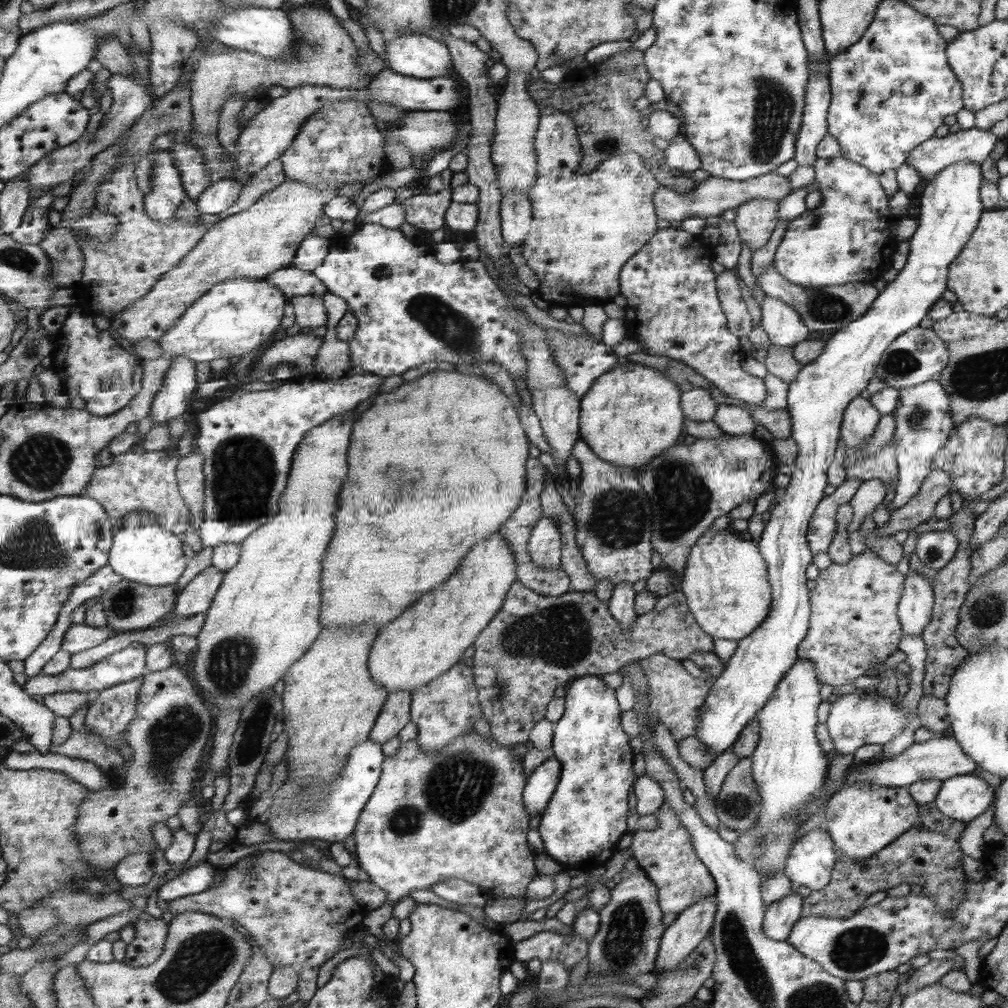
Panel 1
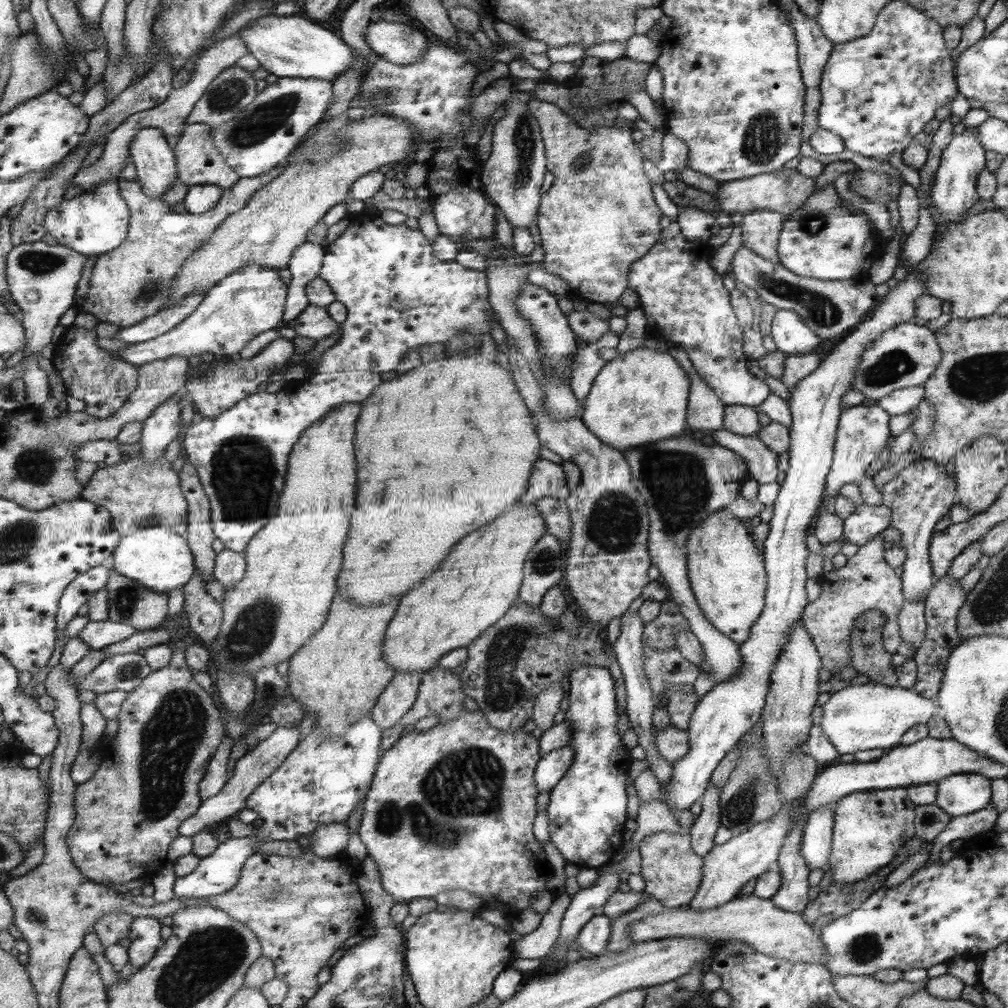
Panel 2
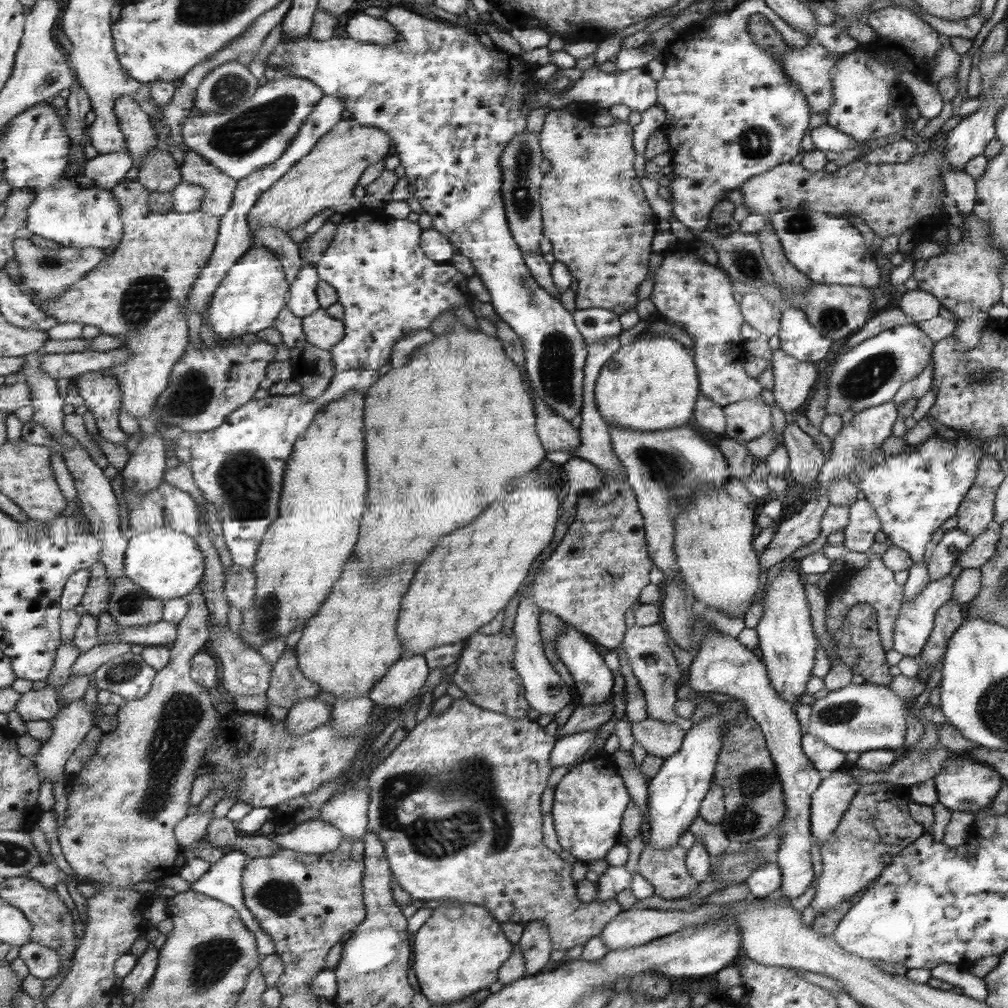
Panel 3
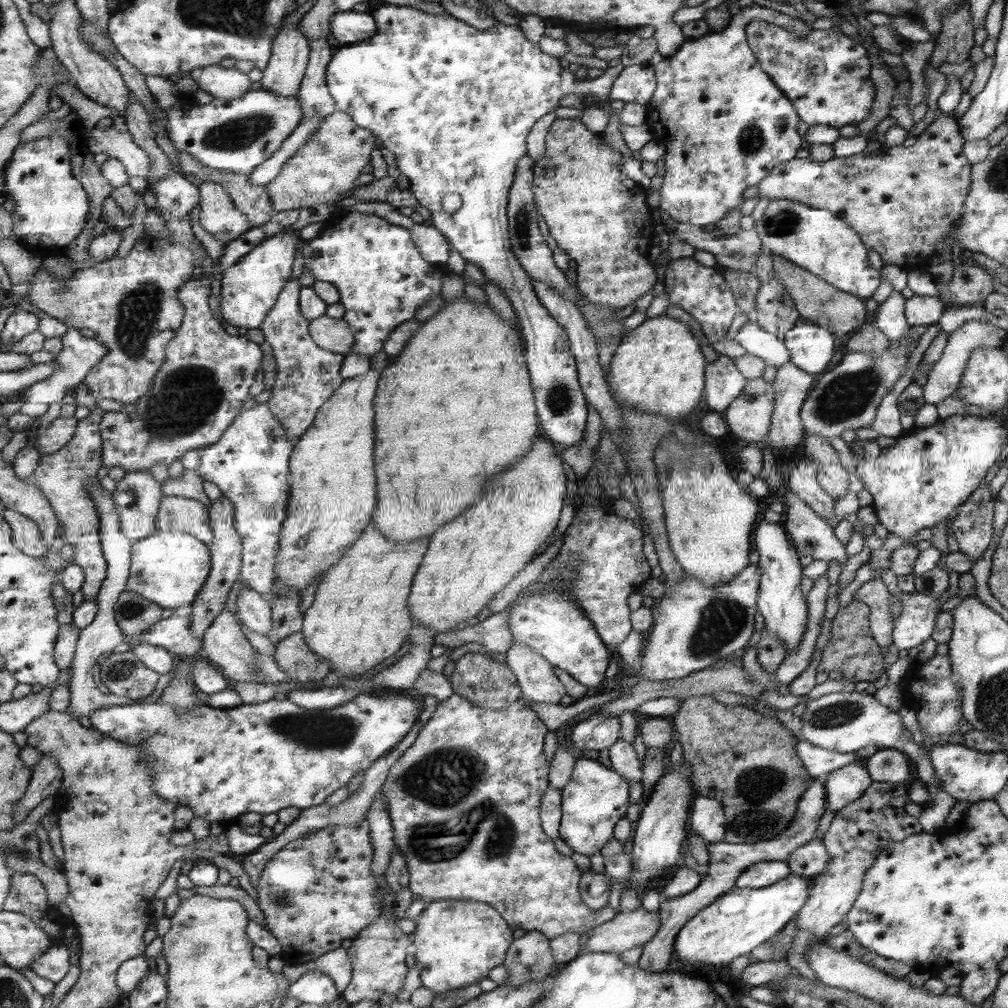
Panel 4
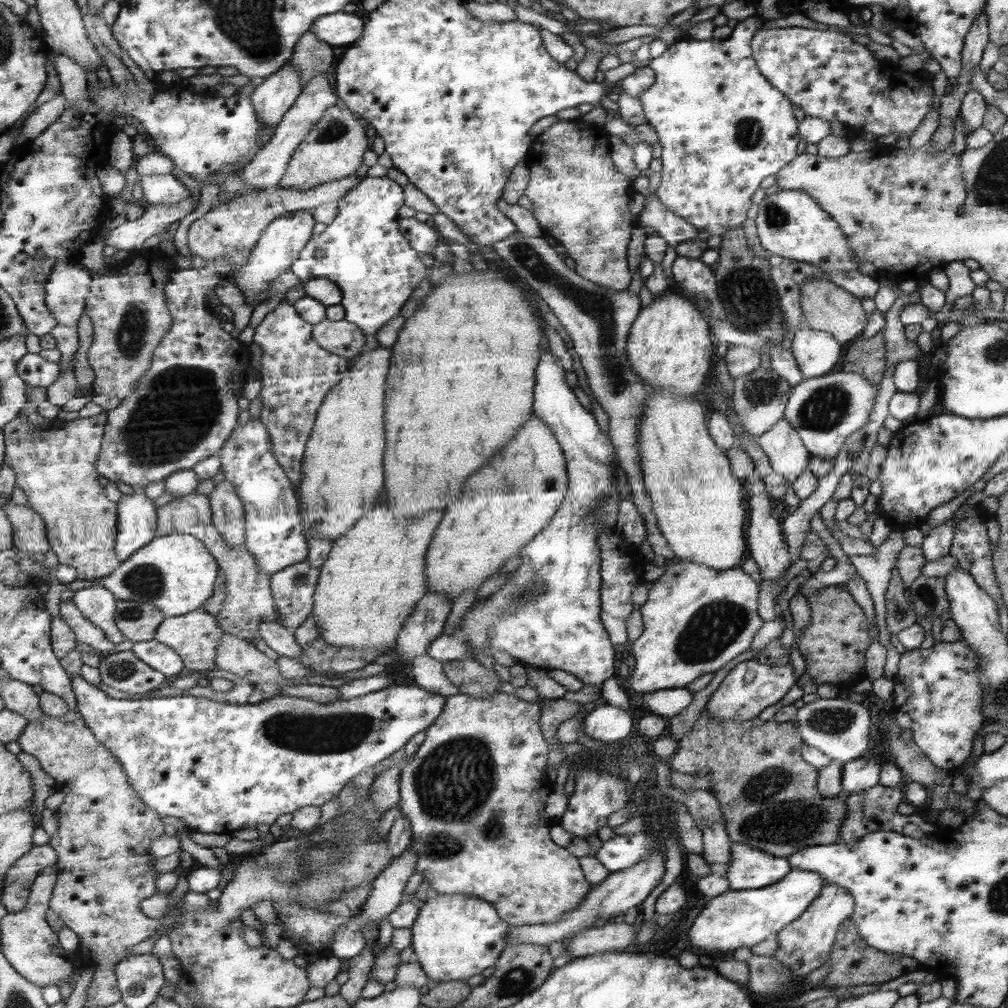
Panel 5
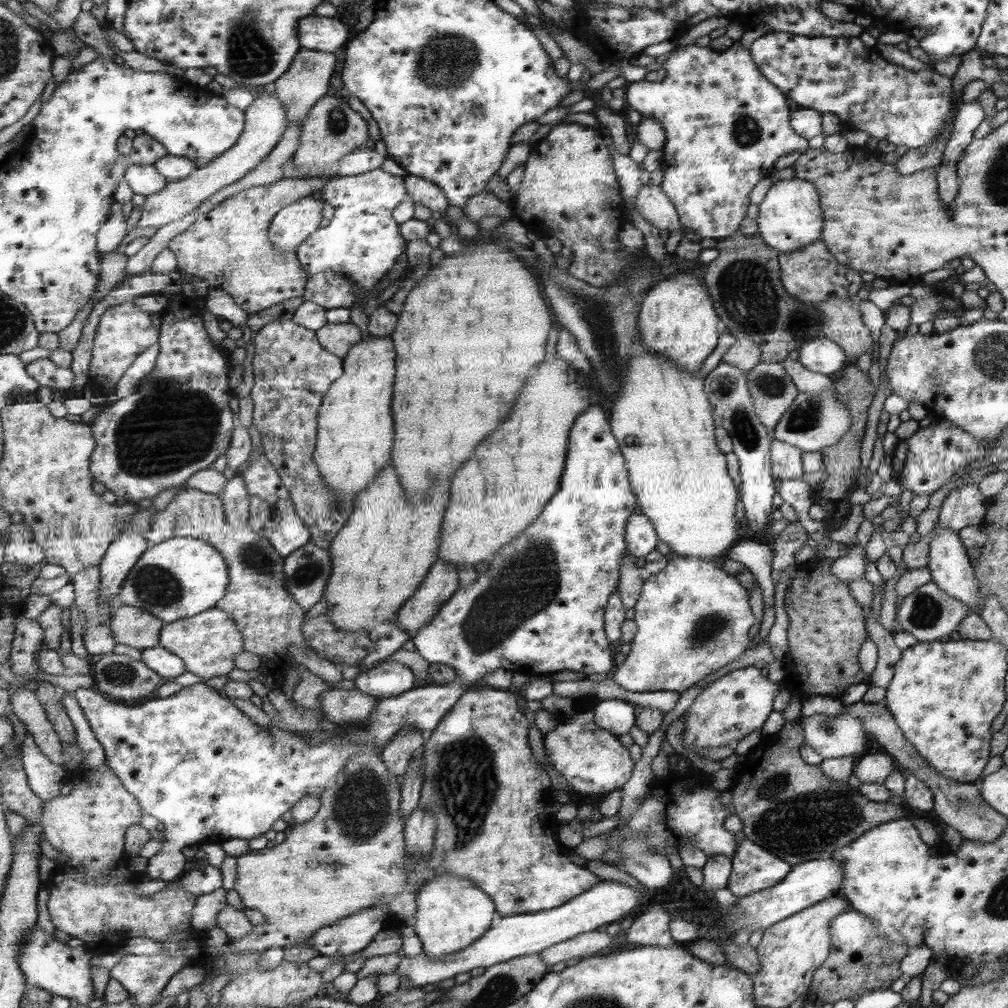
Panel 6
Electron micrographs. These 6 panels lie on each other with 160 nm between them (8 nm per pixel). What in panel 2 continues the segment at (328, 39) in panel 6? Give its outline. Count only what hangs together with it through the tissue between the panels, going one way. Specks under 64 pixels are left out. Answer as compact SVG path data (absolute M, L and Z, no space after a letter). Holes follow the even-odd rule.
M381 18L367 25L366 37L368 45L372 48L374 54L385 57L391 64L413 64L422 58L428 48L428 39L421 31L419 32L415 28L403 23L385 21Z

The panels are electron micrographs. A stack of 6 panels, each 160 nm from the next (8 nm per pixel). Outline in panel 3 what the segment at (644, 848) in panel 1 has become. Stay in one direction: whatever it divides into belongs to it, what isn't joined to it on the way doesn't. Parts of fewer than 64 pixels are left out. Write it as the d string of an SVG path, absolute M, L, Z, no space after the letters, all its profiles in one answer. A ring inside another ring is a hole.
M678 844L665 849L644 845L636 869L663 900L685 899L698 891L699 882L686 867L686 850Z

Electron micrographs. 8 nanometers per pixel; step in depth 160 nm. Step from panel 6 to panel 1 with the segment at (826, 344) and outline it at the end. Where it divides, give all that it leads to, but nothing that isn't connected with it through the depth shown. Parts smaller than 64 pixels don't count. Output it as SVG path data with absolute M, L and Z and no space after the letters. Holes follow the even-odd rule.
M765 295L761 302L760 325L767 333L771 345L783 348L792 348L795 344L803 342L809 330L801 323L799 314L777 298Z

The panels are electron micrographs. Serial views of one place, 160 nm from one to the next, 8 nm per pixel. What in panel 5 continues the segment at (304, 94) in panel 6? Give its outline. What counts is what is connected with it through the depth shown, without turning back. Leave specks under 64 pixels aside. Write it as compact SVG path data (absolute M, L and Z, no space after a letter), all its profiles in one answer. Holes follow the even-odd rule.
M310 29L295 45L295 52L291 58L293 66L302 76L303 88L319 73L327 73L335 60L334 48L313 30Z

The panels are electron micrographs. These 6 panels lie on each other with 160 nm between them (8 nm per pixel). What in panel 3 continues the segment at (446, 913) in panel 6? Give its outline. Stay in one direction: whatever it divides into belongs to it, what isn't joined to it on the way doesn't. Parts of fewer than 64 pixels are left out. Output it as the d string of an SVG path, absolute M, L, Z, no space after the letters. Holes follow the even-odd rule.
M456 902L453 904L461 910L461 916L449 919L445 916L445 910L451 904L443 904L433 909L431 916L419 926L416 932L412 933L414 936L412 966L418 982L419 992L432 1005L437 1006L453 1004L458 1000L465 999L466 996L473 995L474 992L491 989L491 984L497 981L499 968L507 960L507 956L515 951L515 945L505 939L503 931L499 928L500 923L495 920L489 910L481 905Z

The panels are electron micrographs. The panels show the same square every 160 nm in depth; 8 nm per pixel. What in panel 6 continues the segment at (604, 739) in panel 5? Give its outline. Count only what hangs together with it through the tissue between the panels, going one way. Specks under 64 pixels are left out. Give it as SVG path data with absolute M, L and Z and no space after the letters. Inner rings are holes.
M605 699L598 701L592 711L599 728L619 737L627 734L629 728L634 725L637 708L627 701Z

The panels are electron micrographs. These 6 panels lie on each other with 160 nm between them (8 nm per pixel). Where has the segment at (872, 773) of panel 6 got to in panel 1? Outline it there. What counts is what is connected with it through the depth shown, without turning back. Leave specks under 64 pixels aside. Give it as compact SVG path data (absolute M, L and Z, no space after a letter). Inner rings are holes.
M821 826L803 834L787 855L783 874L807 890L821 890L829 882L835 864L833 848L829 834Z

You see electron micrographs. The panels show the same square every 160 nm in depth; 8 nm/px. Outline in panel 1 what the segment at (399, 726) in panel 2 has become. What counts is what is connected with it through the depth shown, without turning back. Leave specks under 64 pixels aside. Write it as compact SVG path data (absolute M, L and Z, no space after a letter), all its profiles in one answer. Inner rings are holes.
M457 662L429 684L410 692L410 721L417 729L416 740L422 752L441 750L452 740L466 735L473 728L475 720L482 717L478 689L474 683L474 671L463 662Z

